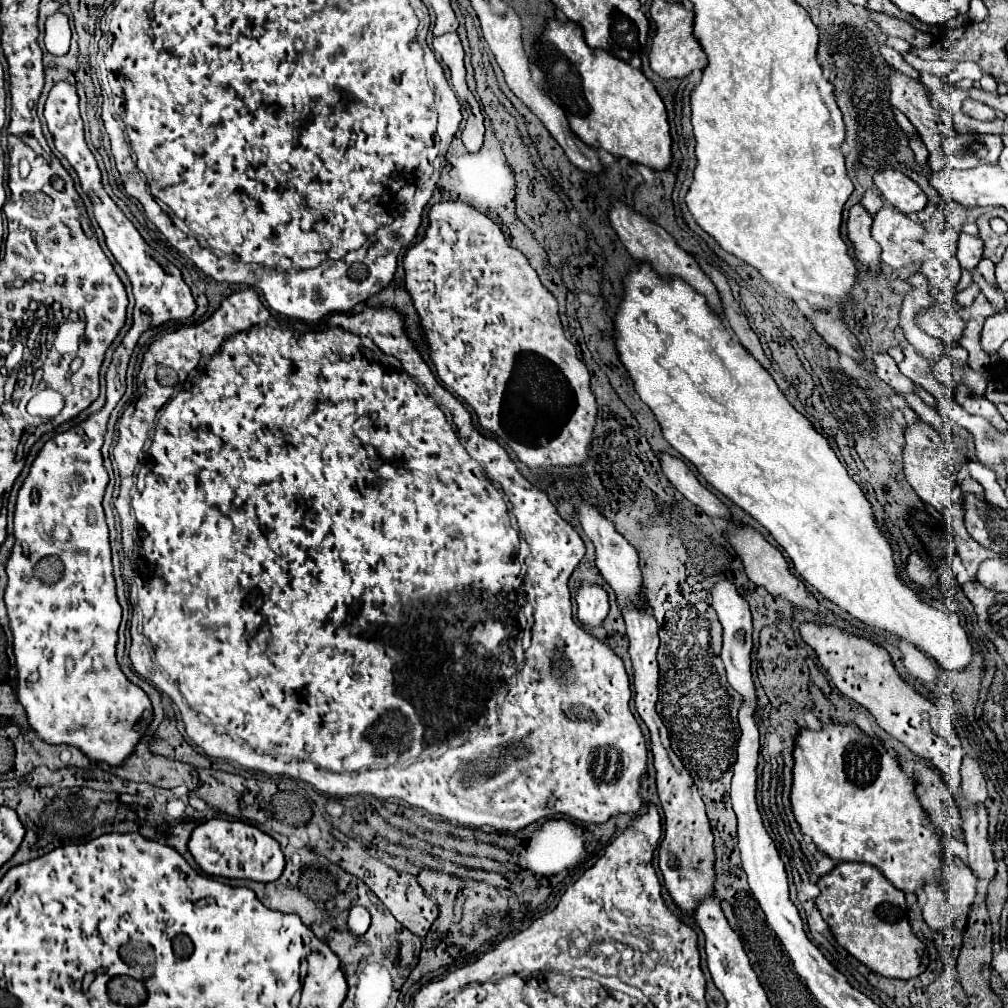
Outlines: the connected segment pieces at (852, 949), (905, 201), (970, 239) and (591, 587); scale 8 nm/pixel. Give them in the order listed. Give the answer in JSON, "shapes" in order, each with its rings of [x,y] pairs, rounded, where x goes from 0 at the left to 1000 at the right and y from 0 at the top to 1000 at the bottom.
{"shapes":[[[[832,856],[824,866],[816,868],[811,878],[814,888],[809,896],[824,920],[828,934],[866,965],[904,971],[920,961],[922,945],[902,918],[896,884],[888,882],[872,862],[858,856]]],[[[888,168],[874,170],[866,176],[866,180],[872,186],[874,195],[894,211],[910,211],[920,203],[920,195],[912,188],[912,184],[908,184],[894,170]]],[[[951,233],[951,263],[953,267],[965,269],[969,265],[969,261],[973,259],[973,249],[975,249],[975,239],[967,233]]],[[[582,578],[572,584],[572,610],[582,620],[594,620],[604,606],[602,586],[592,578]]]]}

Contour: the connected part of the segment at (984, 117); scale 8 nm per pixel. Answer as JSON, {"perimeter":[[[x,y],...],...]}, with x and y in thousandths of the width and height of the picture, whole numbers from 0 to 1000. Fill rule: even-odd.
{"perimeter":[[[965,98],[955,100],[955,110],[959,114],[963,114],[965,118],[971,118],[971,120],[985,120],[987,118],[987,110],[981,104],[965,100]]]}

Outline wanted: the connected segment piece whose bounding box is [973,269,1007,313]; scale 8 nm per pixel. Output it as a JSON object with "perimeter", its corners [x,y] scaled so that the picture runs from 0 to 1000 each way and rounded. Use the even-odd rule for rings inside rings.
{"perimeter":[[[967,267],[967,271],[965,271],[965,279],[967,281],[971,281],[971,287],[973,287],[973,291],[981,297],[981,301],[987,305],[987,311],[993,311],[993,309],[997,309],[997,305],[999,305],[999,301],[997,301],[997,297],[995,297],[995,289],[987,289],[975,275],[973,275],[973,271]]]}

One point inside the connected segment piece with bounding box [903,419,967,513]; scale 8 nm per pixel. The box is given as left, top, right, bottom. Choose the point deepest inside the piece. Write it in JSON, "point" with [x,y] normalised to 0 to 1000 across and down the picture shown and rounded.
{"point":[919,450]}

